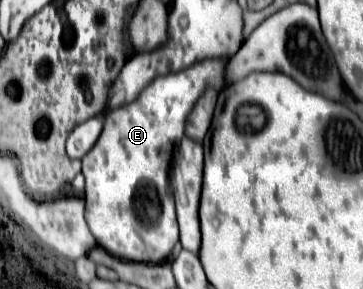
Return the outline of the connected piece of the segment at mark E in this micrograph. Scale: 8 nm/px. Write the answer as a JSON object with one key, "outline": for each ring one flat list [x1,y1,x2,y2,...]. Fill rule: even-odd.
{"outline":[[203,59,187,69,177,73,167,73,155,77,141,95,119,109,107,111,105,127,93,149,83,157,83,175,85,175,85,219,95,235,97,243,111,253,113,257,127,261,143,261,143,263,161,263,167,261,175,243,179,241,179,227,175,219,173,193,169,183,169,165,173,151,181,137,185,135,185,121,195,107,197,99,205,93,207,87,217,91,225,85,225,67,229,59]]}

